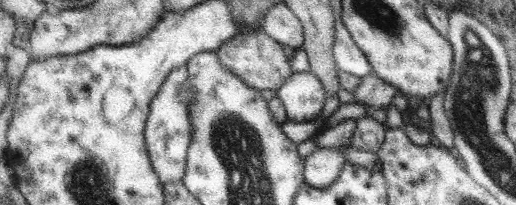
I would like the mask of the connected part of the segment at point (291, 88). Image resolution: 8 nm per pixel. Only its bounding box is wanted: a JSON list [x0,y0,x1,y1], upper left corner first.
[276,72,325,122]

